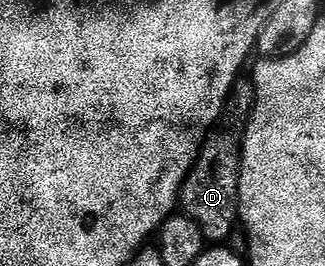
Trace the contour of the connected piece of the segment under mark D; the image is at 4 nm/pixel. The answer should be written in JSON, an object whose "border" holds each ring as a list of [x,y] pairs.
{"border":[[[250,78],[235,80],[235,88],[219,120],[211,126],[211,132],[203,141],[203,147],[195,159],[189,177],[183,182],[181,207],[185,214],[203,230],[204,240],[219,245],[236,234],[239,218],[239,170],[243,160],[243,142],[249,125],[249,117],[255,108],[255,85]]]}

